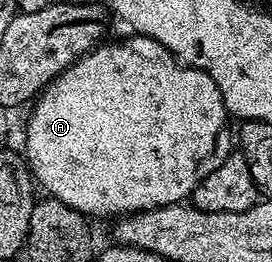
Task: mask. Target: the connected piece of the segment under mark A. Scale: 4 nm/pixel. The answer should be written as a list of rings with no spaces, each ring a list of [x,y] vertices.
[[[129,35],[123,41],[114,41],[111,45],[99,44],[90,50],[85,57],[79,57],[74,64],[69,65],[56,78],[51,81],[33,102],[34,110],[30,113],[30,122],[26,125],[26,151],[24,158],[30,166],[33,180],[39,186],[46,188],[45,192],[51,197],[68,203],[77,213],[87,218],[110,217],[117,219],[131,213],[143,213],[145,209],[159,209],[162,205],[176,205],[185,202],[193,194],[194,189],[205,177],[212,175],[220,163],[232,151],[230,145],[230,129],[226,126],[228,114],[226,104],[222,102],[220,91],[210,74],[192,69],[182,64],[173,53],[167,51],[163,45],[156,43],[156,39],[141,35]]]

